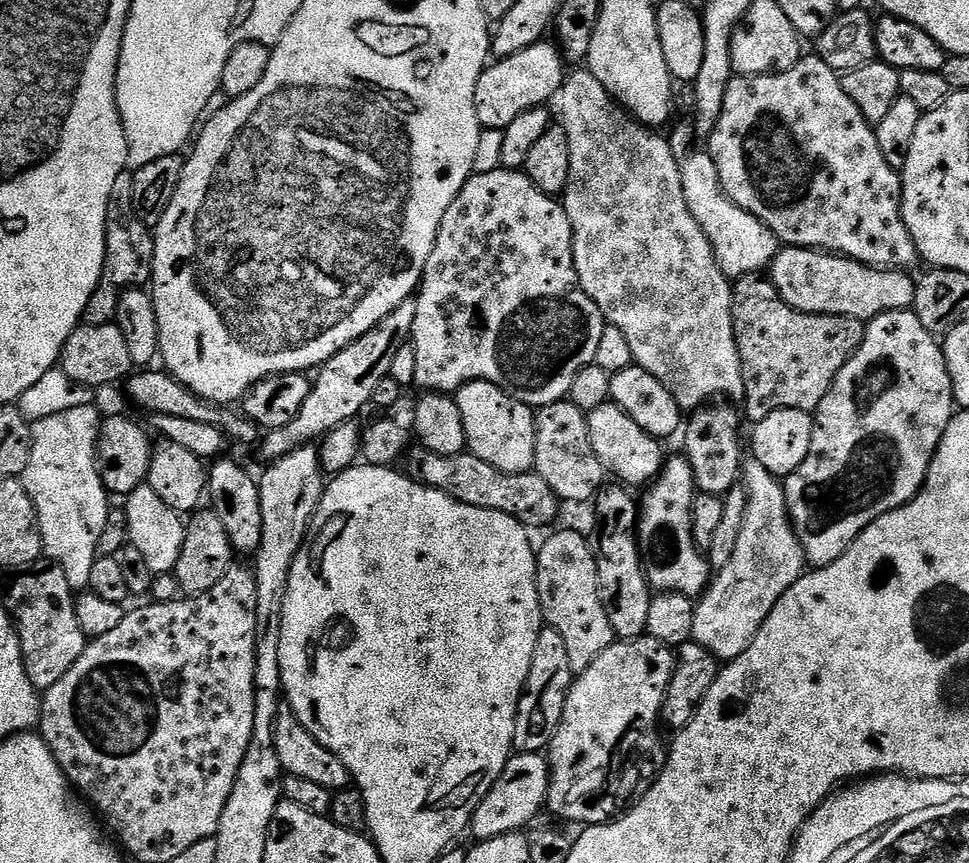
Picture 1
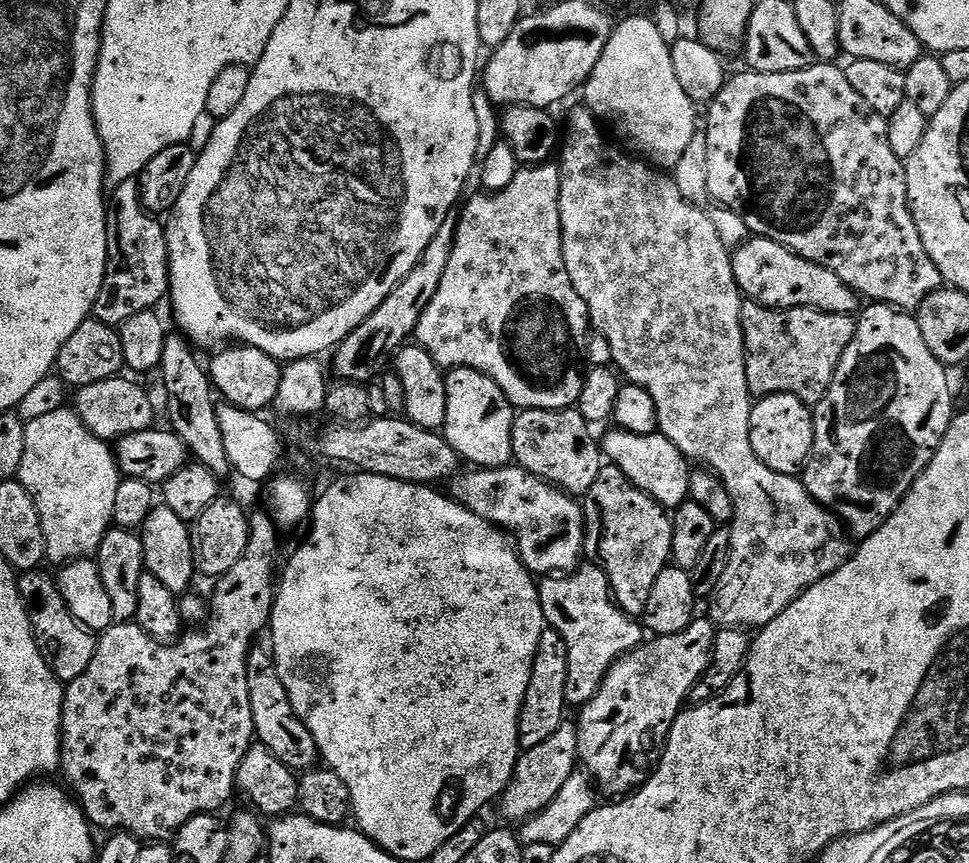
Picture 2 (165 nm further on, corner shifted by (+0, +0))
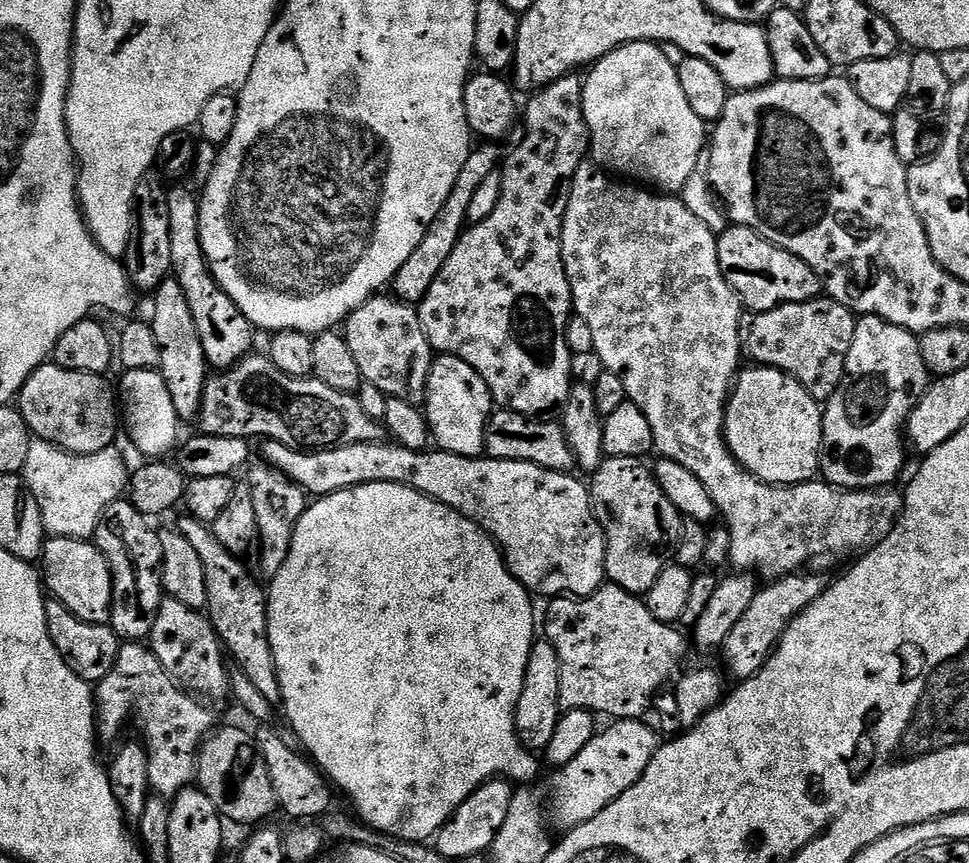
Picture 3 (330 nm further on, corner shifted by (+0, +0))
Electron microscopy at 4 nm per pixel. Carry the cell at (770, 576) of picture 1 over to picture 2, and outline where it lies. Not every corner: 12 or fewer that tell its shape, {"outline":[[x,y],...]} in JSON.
{"outline":[[608,144],[558,156],[566,274],[660,435],[726,486],[720,628],[848,561],[750,446],[742,293],[714,222]]}

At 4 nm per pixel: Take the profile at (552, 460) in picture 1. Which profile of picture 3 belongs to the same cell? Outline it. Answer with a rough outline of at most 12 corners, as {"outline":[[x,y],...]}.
{"outline":[[493,411],[484,435],[491,459],[571,473],[563,427],[548,418]]}

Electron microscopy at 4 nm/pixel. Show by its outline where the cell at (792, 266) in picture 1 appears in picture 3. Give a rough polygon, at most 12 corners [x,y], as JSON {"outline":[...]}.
{"outline":[[729,226],[722,274],[749,313],[821,295],[811,266]]}

